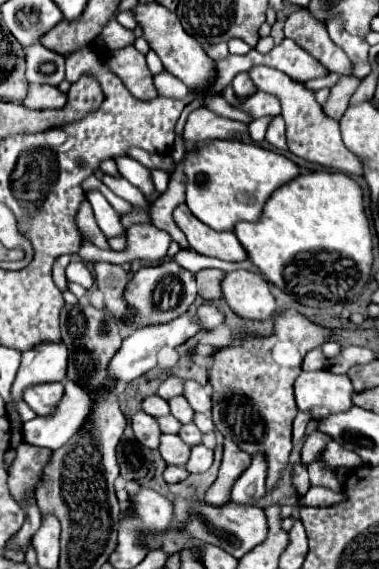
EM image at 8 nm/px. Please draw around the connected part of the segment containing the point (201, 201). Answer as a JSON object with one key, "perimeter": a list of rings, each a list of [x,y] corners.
{"perimeter":[[[204,141],[186,155],[186,205],[202,223],[212,229],[232,231],[238,221],[256,221],[266,199],[284,183],[300,175],[298,165],[276,151],[242,141]]]}

